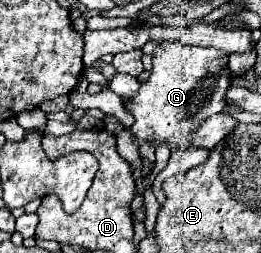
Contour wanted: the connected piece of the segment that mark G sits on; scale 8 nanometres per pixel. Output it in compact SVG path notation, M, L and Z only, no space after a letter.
M163 41L153 51L151 77L133 101L127 103L127 111L135 117L131 131L137 143L153 141L155 145L169 141L171 149L179 149L187 143L189 133L197 129L207 117L225 109L225 91L229 87L229 73L225 71L229 53L215 51L211 47L195 47L183 41Z

